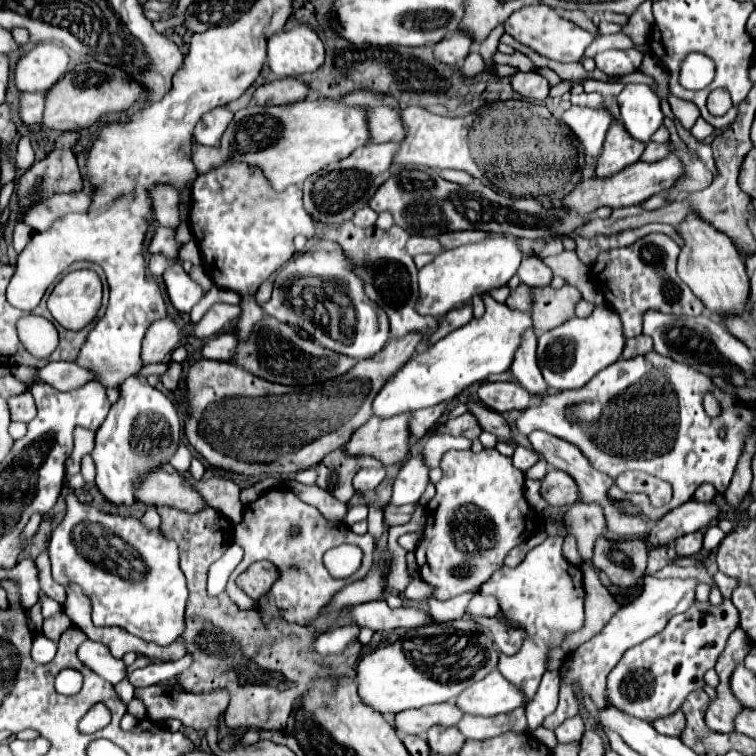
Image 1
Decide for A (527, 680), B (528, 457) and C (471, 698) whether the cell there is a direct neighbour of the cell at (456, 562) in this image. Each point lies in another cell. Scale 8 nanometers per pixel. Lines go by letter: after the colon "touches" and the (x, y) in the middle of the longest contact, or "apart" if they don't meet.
A: touches (490, 577)
B: touches (516, 467)
C: apart

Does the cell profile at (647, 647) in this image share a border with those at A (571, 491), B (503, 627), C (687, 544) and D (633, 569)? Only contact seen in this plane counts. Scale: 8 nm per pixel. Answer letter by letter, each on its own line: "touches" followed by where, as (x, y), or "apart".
A: apart
B: apart
C: apart
D: apart

